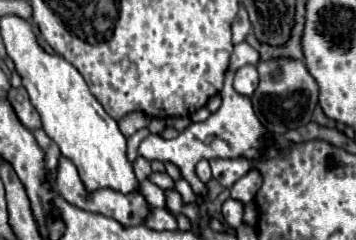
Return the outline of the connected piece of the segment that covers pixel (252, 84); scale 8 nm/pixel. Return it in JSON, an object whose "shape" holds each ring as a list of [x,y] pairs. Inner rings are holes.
{"shape":[[[244,65],[236,71],[236,77],[234,77],[234,89],[236,93],[244,95],[244,97],[250,97],[258,87],[258,73],[256,73],[256,67],[254,65]]]}

